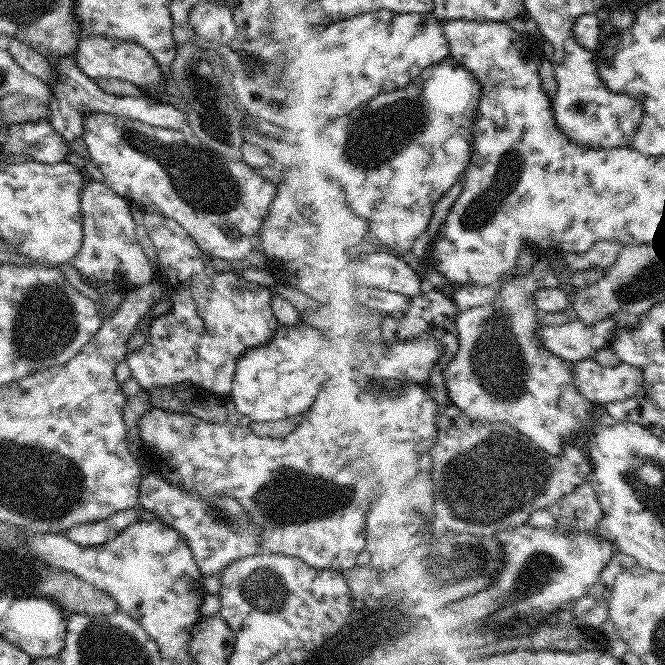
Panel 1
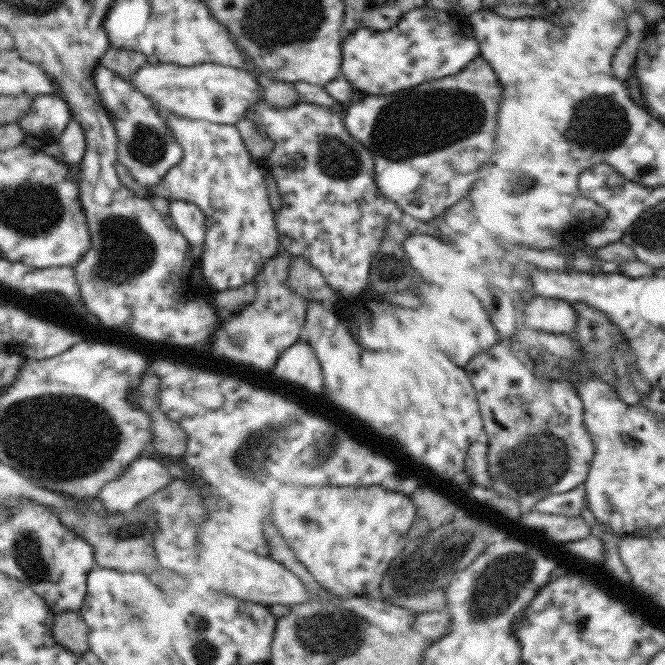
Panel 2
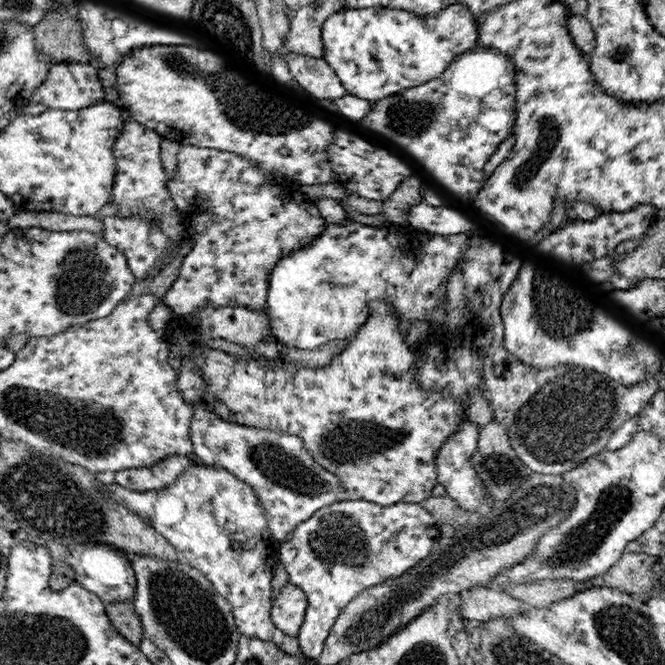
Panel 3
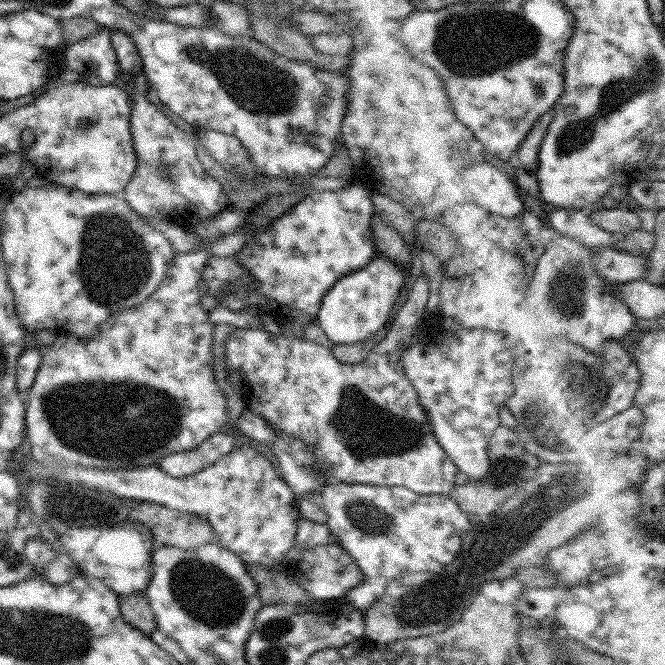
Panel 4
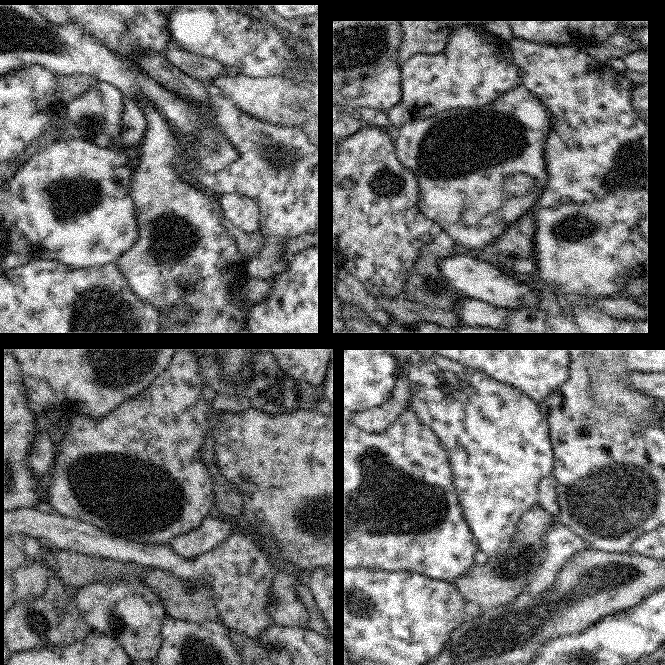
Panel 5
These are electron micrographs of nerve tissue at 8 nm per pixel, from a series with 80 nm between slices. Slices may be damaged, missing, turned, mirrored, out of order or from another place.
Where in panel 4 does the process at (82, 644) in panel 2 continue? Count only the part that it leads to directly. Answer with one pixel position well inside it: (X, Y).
(135, 608)

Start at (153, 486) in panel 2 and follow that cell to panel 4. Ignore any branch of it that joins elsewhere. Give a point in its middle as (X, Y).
(213, 450)

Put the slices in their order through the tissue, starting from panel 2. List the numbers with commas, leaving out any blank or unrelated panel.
2, 5, 4, 1, 3

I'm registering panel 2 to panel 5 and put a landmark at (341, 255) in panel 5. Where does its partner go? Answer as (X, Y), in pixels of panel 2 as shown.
(300, 242)

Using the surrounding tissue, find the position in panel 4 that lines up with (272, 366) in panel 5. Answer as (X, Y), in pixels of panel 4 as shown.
(271, 290)

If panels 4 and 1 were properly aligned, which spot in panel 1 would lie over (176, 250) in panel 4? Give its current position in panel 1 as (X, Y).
(105, 318)

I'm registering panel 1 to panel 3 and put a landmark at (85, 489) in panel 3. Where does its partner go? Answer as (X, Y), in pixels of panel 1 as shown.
(28, 547)

